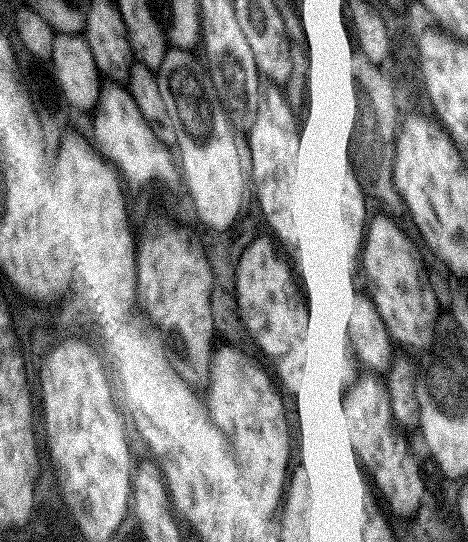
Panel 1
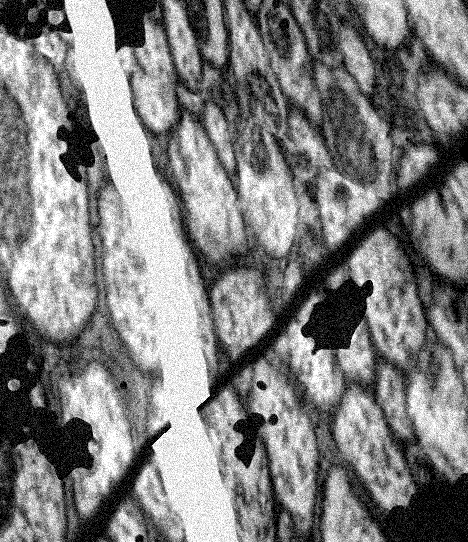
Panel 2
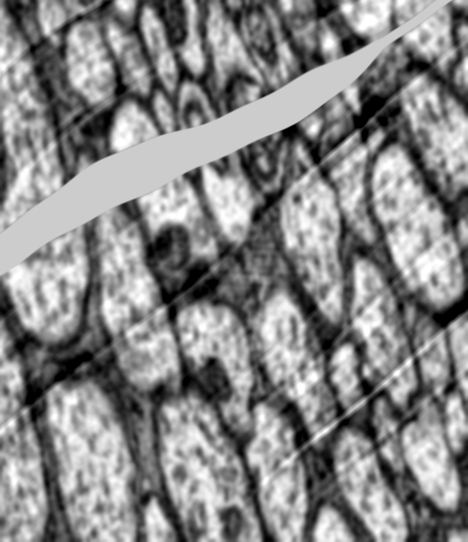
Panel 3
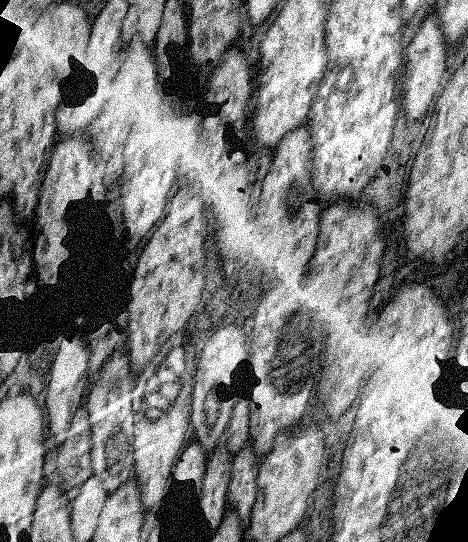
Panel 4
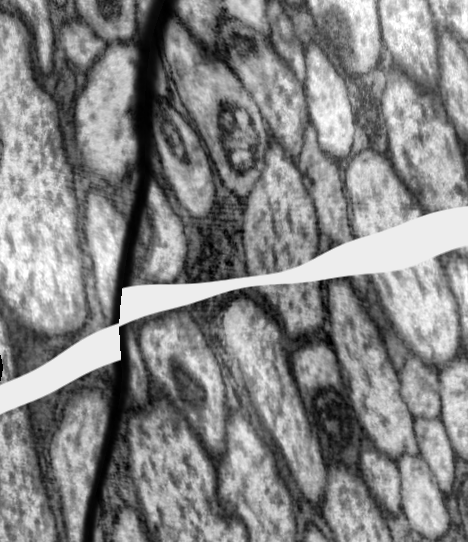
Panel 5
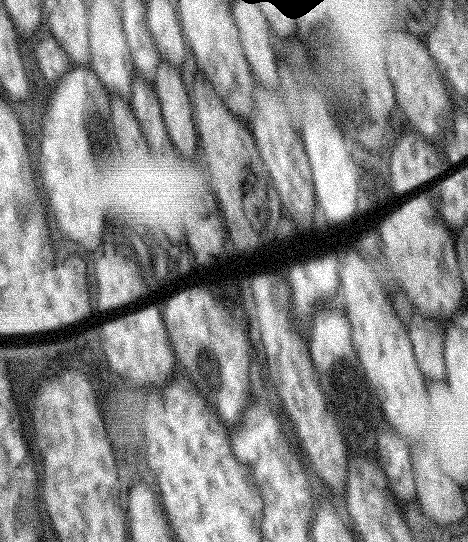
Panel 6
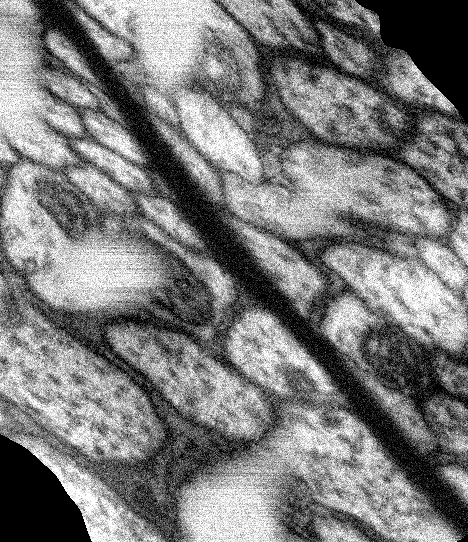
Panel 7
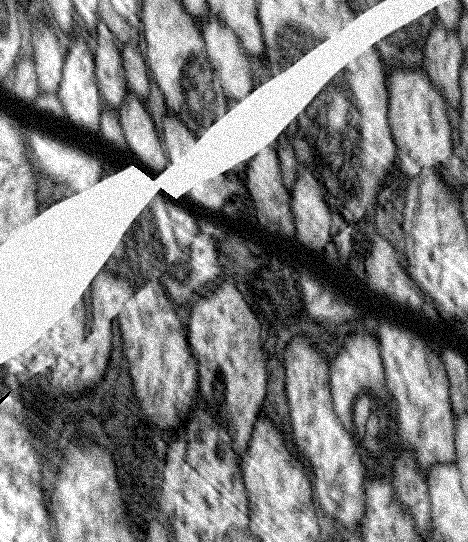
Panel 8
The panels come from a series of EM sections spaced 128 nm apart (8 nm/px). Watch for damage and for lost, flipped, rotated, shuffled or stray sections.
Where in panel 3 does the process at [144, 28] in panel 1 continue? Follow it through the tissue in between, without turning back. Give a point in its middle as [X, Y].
[151, 27]

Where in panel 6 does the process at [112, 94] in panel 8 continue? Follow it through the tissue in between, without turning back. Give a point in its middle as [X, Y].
[146, 56]

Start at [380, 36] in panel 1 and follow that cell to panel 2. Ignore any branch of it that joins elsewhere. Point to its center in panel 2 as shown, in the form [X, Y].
[358, 60]

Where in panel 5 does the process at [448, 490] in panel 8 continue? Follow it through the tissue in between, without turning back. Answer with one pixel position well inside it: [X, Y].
[423, 502]

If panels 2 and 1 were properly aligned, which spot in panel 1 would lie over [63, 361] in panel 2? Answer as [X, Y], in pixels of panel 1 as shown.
[42, 344]

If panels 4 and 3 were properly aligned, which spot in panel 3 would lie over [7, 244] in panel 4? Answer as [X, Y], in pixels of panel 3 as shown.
[462, 198]

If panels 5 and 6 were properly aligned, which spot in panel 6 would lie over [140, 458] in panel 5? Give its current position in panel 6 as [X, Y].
[158, 418]

